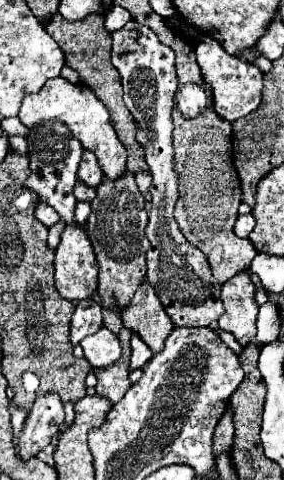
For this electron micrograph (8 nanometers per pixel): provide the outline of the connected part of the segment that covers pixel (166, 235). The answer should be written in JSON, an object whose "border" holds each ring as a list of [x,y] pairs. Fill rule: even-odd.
{"border":[[[131,19],[125,27],[113,33],[111,61],[121,75],[123,101],[139,123],[139,143],[145,147],[145,159],[153,175],[153,185],[149,189],[151,211],[145,229],[145,235],[151,243],[151,249],[147,251],[145,281],[155,289],[165,313],[175,327],[209,327],[223,315],[223,303],[219,299],[221,285],[217,285],[203,251],[195,249],[183,237],[179,225],[173,219],[173,207],[179,195],[171,151],[171,109],[173,95],[177,91],[175,53],[163,45],[147,25]]]}

